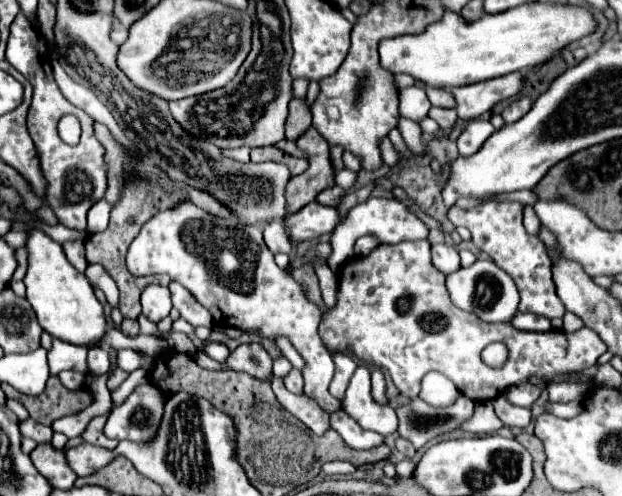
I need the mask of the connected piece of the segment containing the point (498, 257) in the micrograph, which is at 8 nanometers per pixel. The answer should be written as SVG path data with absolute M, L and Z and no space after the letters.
M489 202L473 210L461 210L453 206L449 210L449 220L455 226L465 226L473 236L473 244L487 252L499 264L499 268L503 268L515 280L521 294L521 312L539 314L549 320L557 316L561 318L565 314L565 306L555 294L555 284L551 280L551 260L543 242L535 236L529 236L523 228L523 208L525 206L521 202Z

